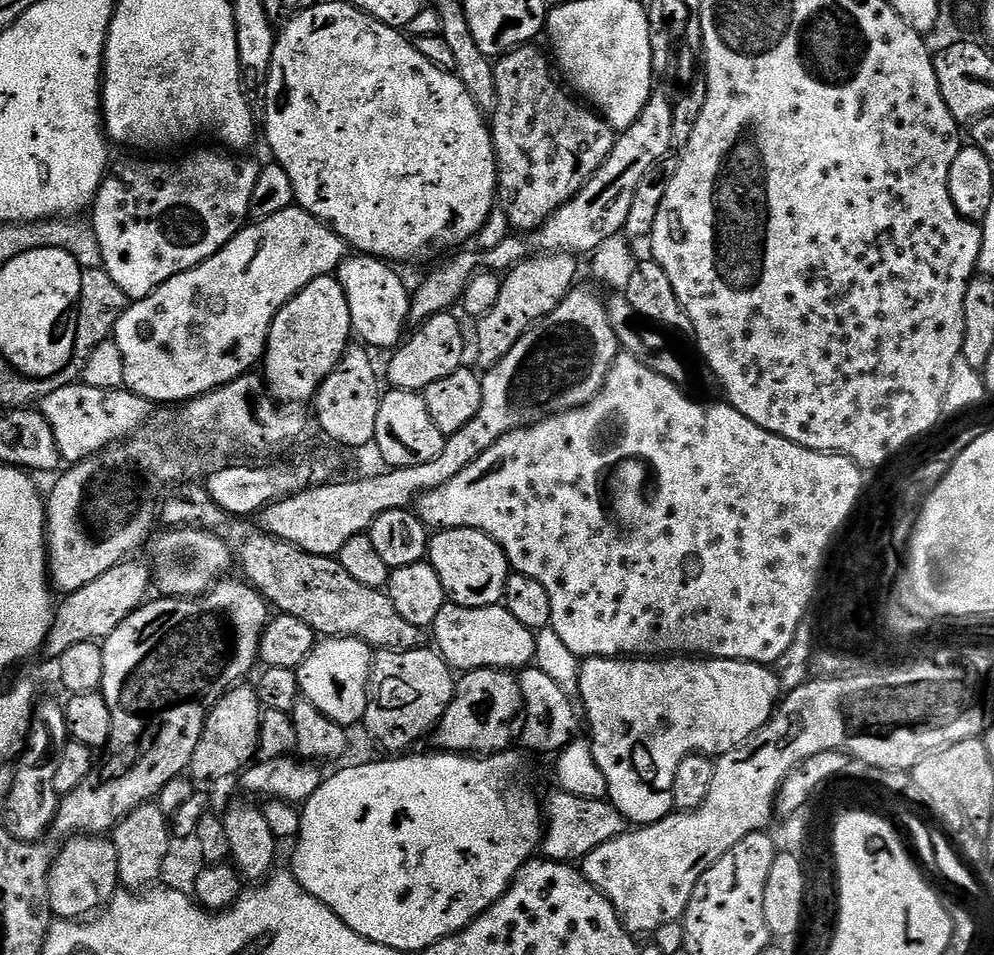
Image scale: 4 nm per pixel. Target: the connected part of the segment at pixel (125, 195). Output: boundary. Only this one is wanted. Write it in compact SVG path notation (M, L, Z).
M224 150L216 151L220 152L196 152L193 156L188 156L185 160L178 161L177 164L151 164L148 160L132 160L129 164L118 165L116 172L114 168L114 170L105 175L104 183L101 184L100 189L96 192L96 199L92 202L90 223L94 234L98 238L98 246L102 250L104 272L110 274L110 278L114 278L118 290L122 290L122 294L126 294L129 301L135 302L146 298L155 288L162 286L170 278L174 278L178 274L182 274L186 270L206 262L214 254L218 254L218 250L222 250L222 246L230 243L238 235L240 229L245 227L246 221L249 219L250 202L254 198L254 182L258 182L261 165L259 163L255 164L252 160L244 160L239 168L236 165L235 158L232 157L235 155Z

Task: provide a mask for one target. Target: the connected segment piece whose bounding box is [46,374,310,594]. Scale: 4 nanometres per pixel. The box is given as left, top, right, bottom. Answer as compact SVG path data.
M259 375L239 376L226 386L185 400L171 410L161 411L164 413L157 420L156 417L149 419L147 424L124 440L109 444L98 454L71 465L64 470L68 472L61 471L55 477L52 493L46 496L46 543L51 583L57 589L60 587L61 593L77 592L82 590L82 586L90 586L94 578L102 578L102 574L115 564L125 563L135 553L132 551L153 535L152 527L158 524L158 505L165 489L187 481L188 472L194 471L206 456L212 455L220 460L235 452L276 452L294 443L307 430L308 424L310 428L310 420L304 417L304 410L300 406L281 406L274 402L273 397L266 394L265 381Z

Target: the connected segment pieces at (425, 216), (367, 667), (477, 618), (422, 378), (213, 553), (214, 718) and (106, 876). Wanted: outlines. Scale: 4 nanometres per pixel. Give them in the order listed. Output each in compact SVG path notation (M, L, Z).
M344 2L344 4L320 4L313 3L312 7L304 8L301 12L295 13L287 21L288 25L283 29L279 29L276 37L276 45L274 46L274 58L270 62L270 70L268 71L268 81L264 84L262 99L264 99L264 124L262 120L262 136L268 139L268 148L272 151L271 159L275 163L282 166L282 170L286 170L286 174L290 174L290 186L294 186L294 194L296 195L296 204L303 208L305 212L309 212L314 218L318 218L323 224L331 228L332 231L339 234L344 239L345 245L352 244L357 253L365 256L376 256L380 260L389 262L397 262L396 260L412 260L415 256L420 256L427 250L431 244L460 244L456 246L464 246L478 234L478 230L482 230L482 226L486 222L486 218L490 218L490 214L498 204L498 169L496 166L496 148L492 144L492 133L490 131L489 121L486 119L485 113L482 111L476 99L470 94L470 90L466 90L466 86L462 86L462 82L456 77L455 72L447 72L438 66L434 66L434 62L430 62L427 58L422 58L422 54L418 54L415 43L403 31L386 26L382 22L378 22L374 18L370 18L362 10L358 10L352 3Z
M329 636L295 669L300 695L326 718L345 726L359 725L366 714L372 679L373 649L366 642L349 636Z
M445 602L430 632L436 635L435 651L443 656L449 668L460 674L479 668L523 670L536 658L536 632L522 626L509 609L500 604L467 608Z
M451 311L440 312L436 316L432 316L429 320L423 321L419 325L420 332L416 332L407 337L391 353L392 356L388 360L388 376L386 372L386 380L392 388L398 390L406 390L407 392L423 393L426 386L430 386L430 382L438 382L441 378L446 378L446 374L454 374L454 370L465 367L466 360L464 360L464 328L460 325L461 317L453 314Z
M168 528L164 530L160 537L158 536L151 541L151 544L153 543L152 556L156 559L156 568L154 564L154 588L155 591L160 591L157 593L161 597L191 598L205 595L215 584L220 583L229 575L228 567L233 567L234 557L232 551L228 549L227 542L221 536L215 536L213 532L208 532L205 528Z
M255 687L231 688L212 707L212 713L206 718L202 738L198 742L198 746L194 746L194 754L188 762L187 775L196 782L199 780L224 780L227 776L232 775L235 777L253 759L251 756L257 753L261 719L262 705Z
M74 836L57 851L48 872L48 907L52 909L53 917L83 921L99 913L120 887L118 854L111 839L104 836Z

